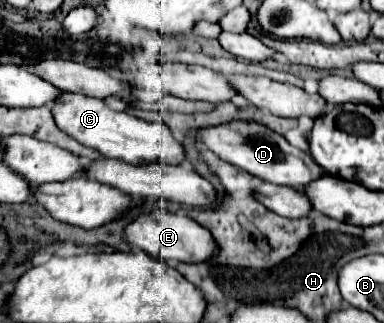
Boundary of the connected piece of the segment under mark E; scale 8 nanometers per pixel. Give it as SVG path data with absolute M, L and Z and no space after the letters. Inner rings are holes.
M152 211L146 215L140 215L134 223L130 223L124 231L126 241L132 247L140 247L148 255L166 261L168 265L178 263L202 263L214 255L214 237L210 231L206 231L202 225L198 225L188 215L176 215L166 211Z

